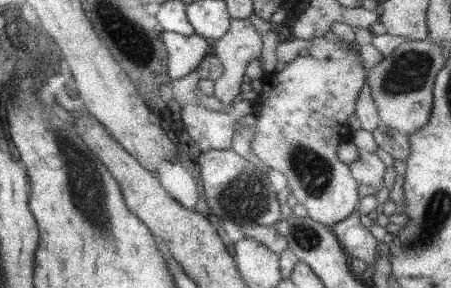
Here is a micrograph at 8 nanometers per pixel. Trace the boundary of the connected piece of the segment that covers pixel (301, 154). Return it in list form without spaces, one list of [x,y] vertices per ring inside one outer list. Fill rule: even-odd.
[[[324,37],[312,38],[310,41],[310,48],[308,49],[309,54],[306,56],[300,56],[299,54],[289,62],[285,63],[283,70],[273,71],[262,78],[262,90],[259,91],[257,98],[255,99],[256,104],[253,106],[253,112],[250,114],[255,115],[255,130],[253,138],[251,139],[250,145],[254,155],[262,162],[265,163],[268,169],[276,169],[282,173],[282,175],[287,179],[287,187],[289,187],[291,194],[294,196],[296,203],[304,205],[307,210],[307,216],[322,225],[328,227],[328,225],[334,225],[338,221],[342,221],[345,217],[348,217],[354,207],[357,207],[359,203],[358,196],[356,194],[356,188],[359,183],[351,176],[349,172],[349,167],[342,164],[336,158],[336,147],[344,141],[348,141],[350,138],[350,133],[352,132],[348,124],[346,124],[346,119],[348,119],[351,113],[354,113],[356,105],[356,94],[358,90],[362,87],[365,81],[366,71],[361,66],[361,57],[359,56],[358,46],[349,46],[343,43],[341,40],[336,43],[330,43],[324,39]]]

